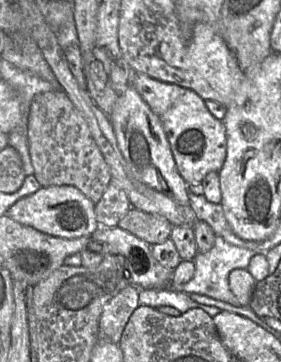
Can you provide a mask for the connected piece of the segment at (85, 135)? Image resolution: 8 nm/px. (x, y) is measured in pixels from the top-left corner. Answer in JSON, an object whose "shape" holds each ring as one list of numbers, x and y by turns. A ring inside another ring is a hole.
{"shape":[[54,89,33,98,28,114,28,143,34,176,42,187,74,186,97,204,111,180,110,169,87,122,65,91]]}

